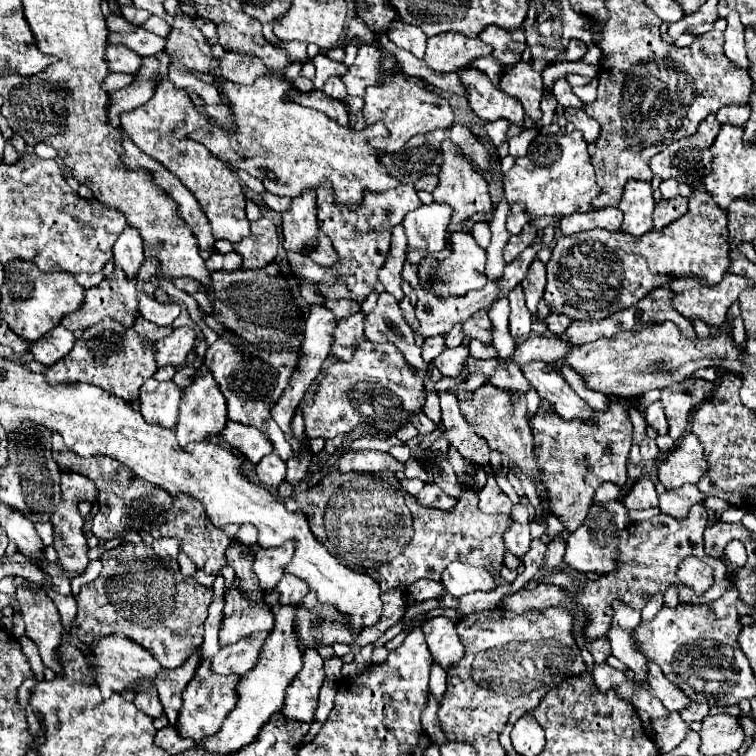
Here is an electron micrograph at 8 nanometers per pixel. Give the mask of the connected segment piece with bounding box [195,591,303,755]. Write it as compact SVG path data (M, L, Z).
M277 591L265 593L263 601L265 601L265 605L269 605L269 609L275 615L275 627L269 633L269 639L265 641L263 655L261 655L257 667L241 677L241 681L237 685L237 695L239 695L237 705L227 715L219 733L209 739L203 739L199 745L195 745L195 749L209 751L211 755L233 755L235 751L241 751L241 747L247 747L249 743L253 743L253 739L257 739L261 727L265 723L269 723L271 715L281 711L283 701L285 701L285 689L303 667L303 651L301 651L301 639L297 639L297 631L295 631L293 606L281 605L277 599Z

